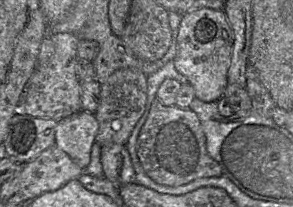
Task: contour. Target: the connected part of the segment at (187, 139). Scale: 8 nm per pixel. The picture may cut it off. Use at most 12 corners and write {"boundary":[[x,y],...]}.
{"boundary":[[150,105],[135,154],[165,186],[222,175],[190,108]]}

